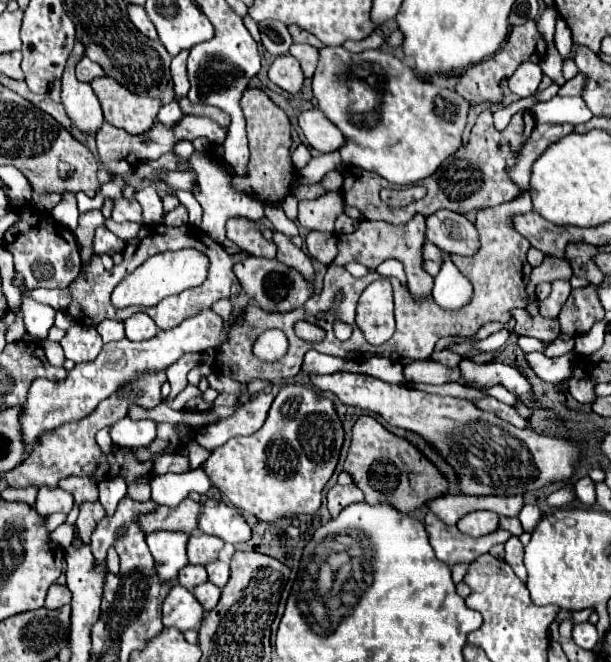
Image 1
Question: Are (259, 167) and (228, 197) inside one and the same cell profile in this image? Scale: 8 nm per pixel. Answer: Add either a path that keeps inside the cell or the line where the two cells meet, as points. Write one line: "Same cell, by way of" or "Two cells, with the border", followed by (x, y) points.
Two cells, with the border (233, 177), (232, 186), (236, 190), (240, 189), (242, 192), (247, 192), (265, 203)

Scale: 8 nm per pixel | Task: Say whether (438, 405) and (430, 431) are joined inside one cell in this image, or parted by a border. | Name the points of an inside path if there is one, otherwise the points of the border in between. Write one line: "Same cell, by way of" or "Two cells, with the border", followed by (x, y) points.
Same cell, by way of (432, 417)

